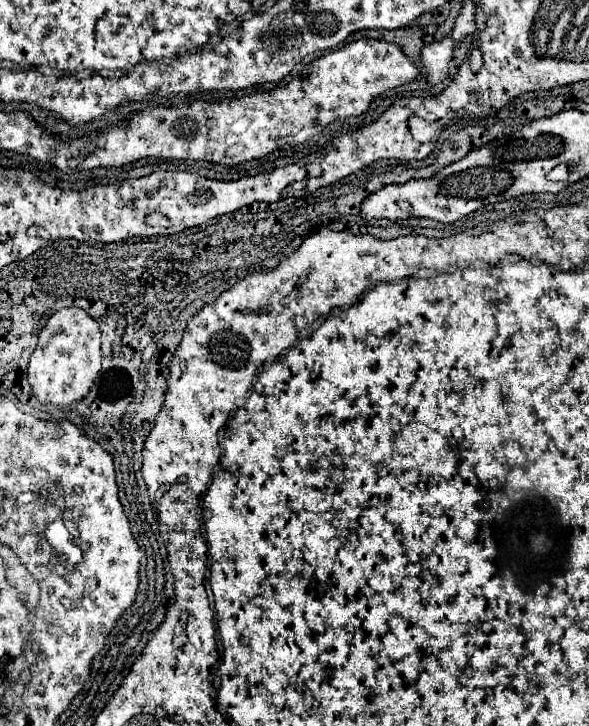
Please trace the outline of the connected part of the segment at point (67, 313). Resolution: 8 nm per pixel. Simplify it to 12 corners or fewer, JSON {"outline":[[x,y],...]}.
{"outline":[[67,307],[29,361],[39,403],[81,401],[101,371],[95,319]]}

